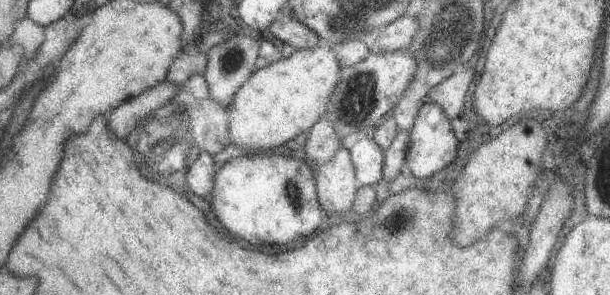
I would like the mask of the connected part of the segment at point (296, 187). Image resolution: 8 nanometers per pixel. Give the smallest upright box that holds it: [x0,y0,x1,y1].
[185,153,327,245]

